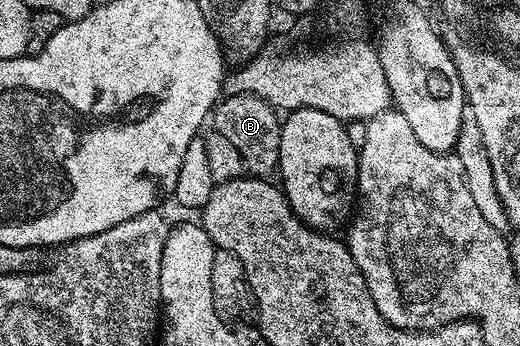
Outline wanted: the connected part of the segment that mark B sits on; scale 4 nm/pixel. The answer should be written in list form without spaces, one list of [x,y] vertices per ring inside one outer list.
[[[231,94],[215,106],[210,117],[211,124],[216,124],[215,132],[238,149],[245,170],[251,176],[271,176],[280,162],[282,121],[268,104],[265,98],[256,94]]]

